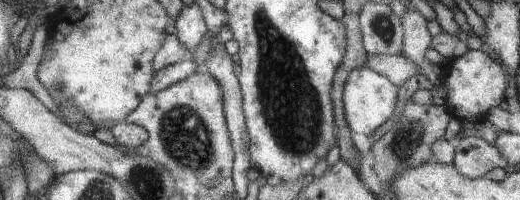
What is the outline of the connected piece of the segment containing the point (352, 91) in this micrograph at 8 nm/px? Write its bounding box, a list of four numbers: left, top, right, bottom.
[343,67,397,135]

